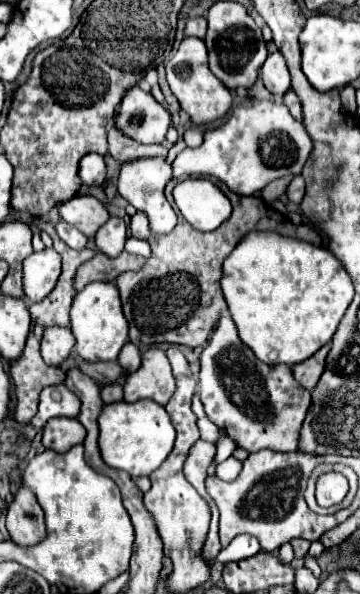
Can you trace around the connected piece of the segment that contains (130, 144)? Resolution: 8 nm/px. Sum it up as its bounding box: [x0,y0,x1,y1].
[106,122,168,162]

